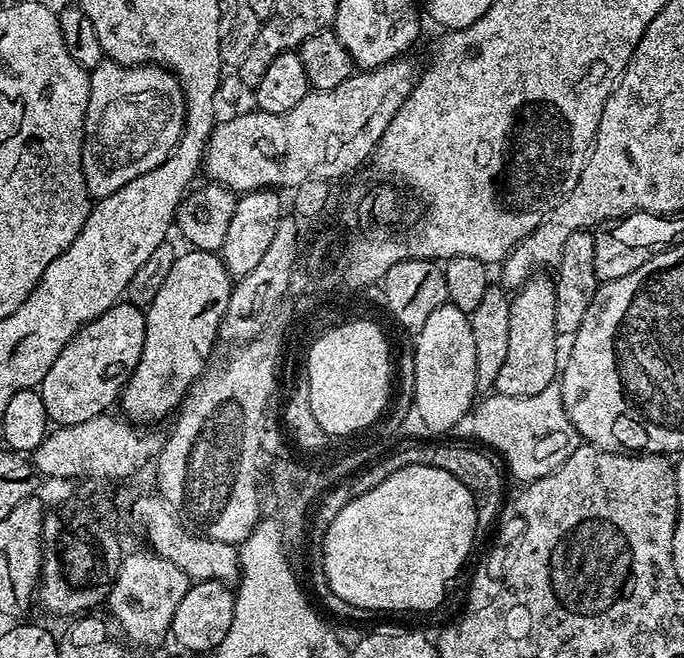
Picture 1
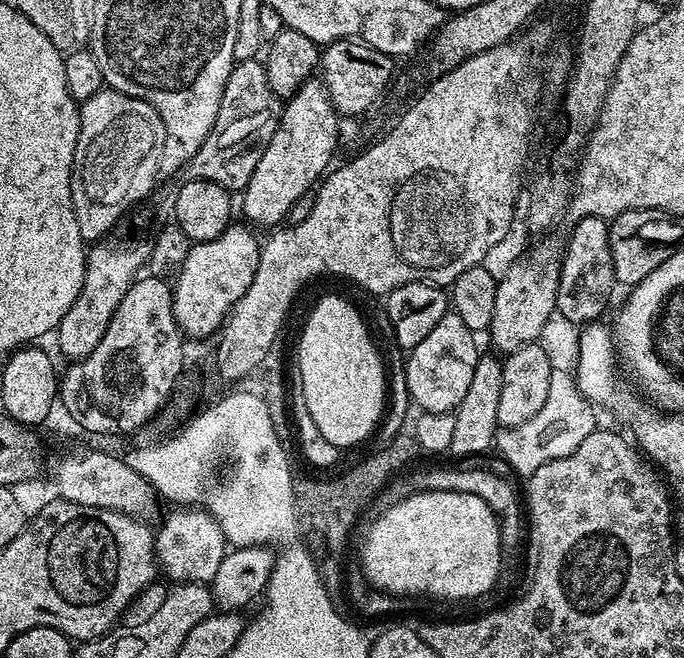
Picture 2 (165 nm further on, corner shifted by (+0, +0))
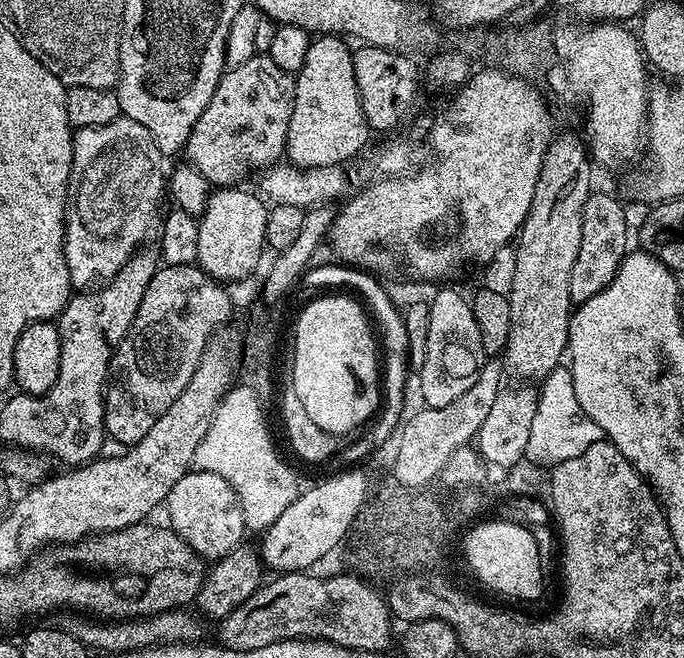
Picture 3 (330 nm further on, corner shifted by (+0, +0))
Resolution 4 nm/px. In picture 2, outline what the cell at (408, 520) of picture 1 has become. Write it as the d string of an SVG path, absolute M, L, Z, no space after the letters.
M419 492L394 506L390 506L390 510L379 513L375 519L376 521L368 528L368 537L365 538L364 545L360 548L361 565L359 564L365 579L373 587L401 598L433 596L436 600L472 600L475 596L486 595L495 586L496 579L500 576L500 564L502 565L500 524L496 521L496 516L490 510L490 506L486 506L486 502L482 502L482 498L474 498L474 494L458 494L457 492Z

